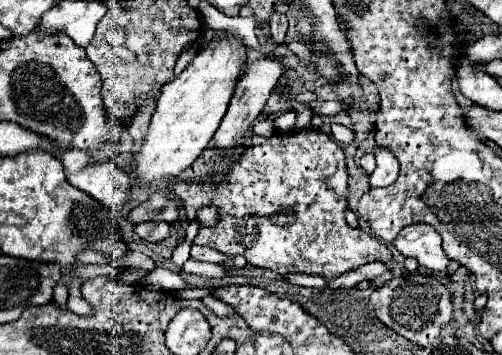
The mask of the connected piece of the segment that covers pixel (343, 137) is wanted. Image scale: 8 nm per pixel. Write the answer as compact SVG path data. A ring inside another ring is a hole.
M331 124L330 129L331 134L335 140L340 141L346 145L352 144L354 140L354 133L351 129L340 124Z

